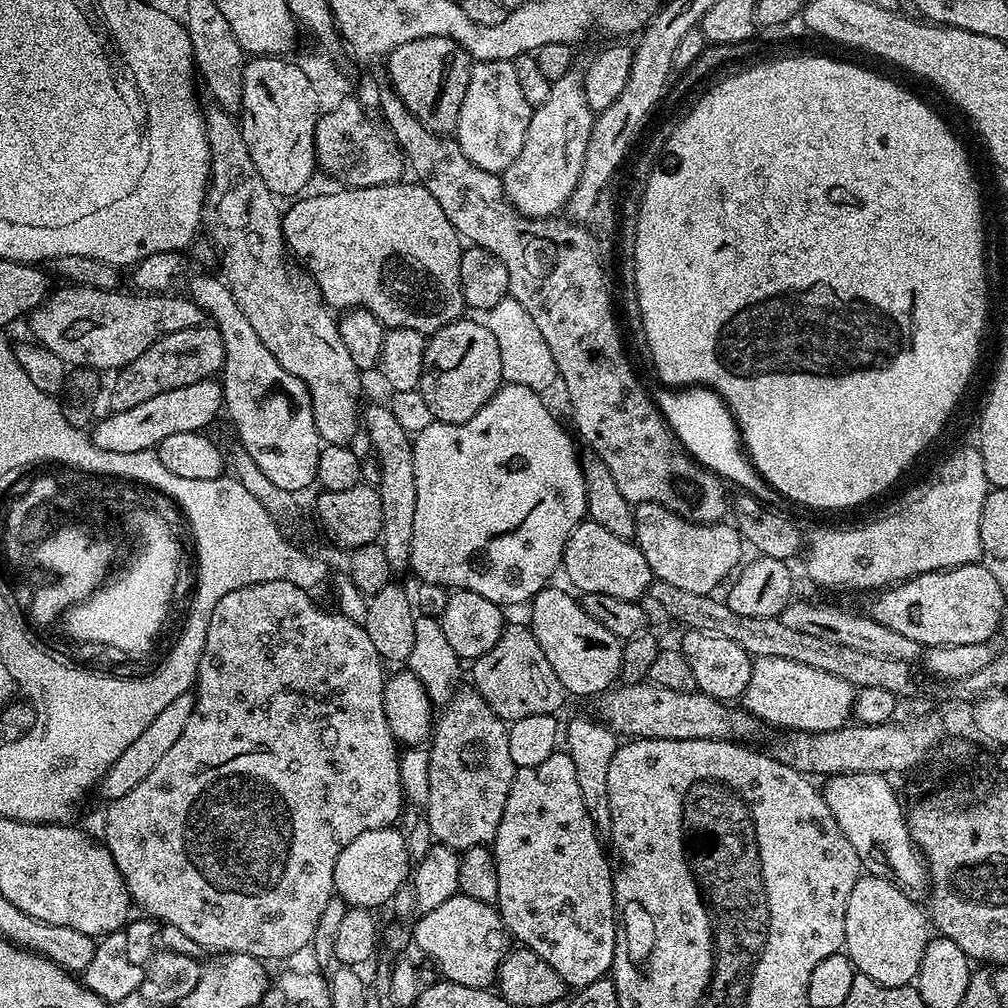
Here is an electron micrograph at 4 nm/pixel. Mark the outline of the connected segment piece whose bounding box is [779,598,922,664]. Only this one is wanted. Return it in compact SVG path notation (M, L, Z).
M796 598L781 610L779 618L786 622L786 626L791 626L802 634L810 634L829 642L839 642L842 646L851 646L854 650L874 654L877 658L894 658L894 662L912 664L919 661L922 656L922 646L914 642L914 638L906 638L898 634L898 630L882 626L882 622L870 618L867 614L860 613L859 616L856 612L847 612L846 609L835 608L832 604L811 604L808 600Z

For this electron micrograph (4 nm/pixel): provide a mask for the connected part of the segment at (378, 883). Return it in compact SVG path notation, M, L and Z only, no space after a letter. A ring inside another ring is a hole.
M399 827L366 830L366 834L358 834L342 854L338 854L338 866L334 866L335 895L338 895L348 906L376 910L379 904L384 904L400 887L405 887L410 876L410 857L408 855L405 833L399 832Z

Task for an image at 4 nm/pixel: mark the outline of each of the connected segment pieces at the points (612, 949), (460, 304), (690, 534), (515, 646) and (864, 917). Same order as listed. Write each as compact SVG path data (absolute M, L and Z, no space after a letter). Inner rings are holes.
M557 750L546 762L538 762L538 766L520 766L516 769L516 777L512 780L510 794L506 798L506 806L502 810L502 822L498 822L496 839L490 847L496 856L498 866L498 898L495 907L508 927L508 935L517 945L528 948L542 958L562 978L562 982L572 990L590 986L590 982L605 979L611 973L614 954L616 953L616 934L618 917L616 914L616 899L614 898L613 865L608 865L608 856L600 845L601 833L596 831L590 814L586 814L586 806L582 803L582 793L578 787L578 777L574 774L574 762L568 757L567 751Z
M397 182L395 184L383 184L382 186L370 186L369 188L344 186L339 189L341 192L324 192L321 196L305 195L303 198L293 199L289 203L292 205L286 208L282 216L284 243L291 251L292 248L296 251L297 258L301 260L299 263L303 265L308 275L319 286L320 296L329 309L351 310L353 308L365 308L370 310L370 314L374 314L374 318L378 318L384 323L385 329L405 328L406 330L418 330L425 334L431 334L442 330L442 326L461 319L466 312L464 295L462 294L462 278L460 277L462 237L459 232L454 230L454 226L450 226L450 218L446 218L442 206L438 206L438 202L434 198L434 194L430 194L430 190L423 188L419 182L404 183Z
M654 502L635 505L634 519L634 543L646 558L646 566L650 566L655 579L670 582L670 586L690 590L690 594L712 594L741 567L740 555L746 545L731 523L695 524Z
M509 623L504 629L502 638L491 650L486 650L482 658L471 661L471 687L505 722L518 720L528 721L534 714L547 716L559 713L559 708L566 701L566 693L562 682L558 682L558 674L554 674L554 666L542 654L542 646L538 646L538 638L534 638L531 627Z
M864 874L858 882L854 882L854 890L850 890L850 902L846 902L843 951L859 975L891 988L906 988L915 981L922 966L922 954L926 954L926 946L930 939L930 921L925 909L921 905L919 908L912 900L915 899L904 889L877 876Z

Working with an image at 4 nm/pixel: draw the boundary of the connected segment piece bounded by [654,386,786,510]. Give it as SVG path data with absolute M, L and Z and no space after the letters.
M664 386L659 389L660 393L655 393L654 399L664 420L672 430L672 435L676 437L681 448L688 453L691 459L695 460L702 468L707 468L709 472L716 473L721 480L729 485L737 484L740 490L747 495L755 496L761 504L767 504L768 507L777 510L783 509L786 504L786 497L782 495L777 488L772 487L759 472L756 471L756 465L752 463L747 451L742 447L742 437L739 428L736 426L736 418L724 399L711 388L702 388L699 386Z

